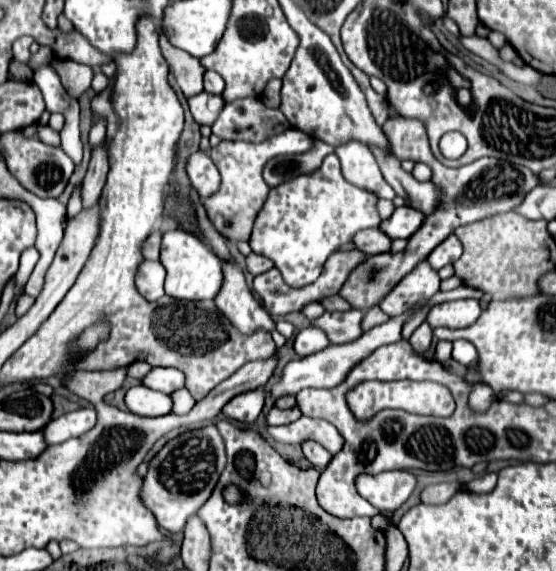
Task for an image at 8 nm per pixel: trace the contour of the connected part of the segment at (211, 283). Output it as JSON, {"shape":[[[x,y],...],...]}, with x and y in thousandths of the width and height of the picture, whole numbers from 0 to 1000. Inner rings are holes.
{"shape":[[[329,401],[300,405],[290,426],[290,461],[300,471],[297,513],[329,527],[369,527],[387,524],[401,499],[401,457],[347,408]]]}

